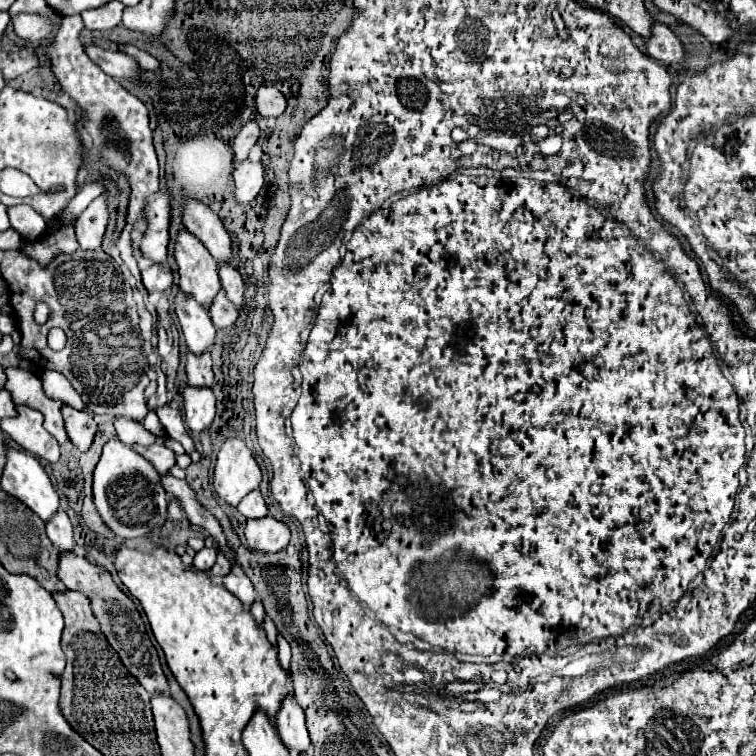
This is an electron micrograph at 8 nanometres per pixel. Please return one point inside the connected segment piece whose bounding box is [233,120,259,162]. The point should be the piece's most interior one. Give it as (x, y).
(248, 135)

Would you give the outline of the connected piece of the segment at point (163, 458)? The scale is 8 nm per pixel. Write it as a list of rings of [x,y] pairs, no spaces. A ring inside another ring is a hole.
[[[157,440],[157,442],[151,444],[151,446],[133,446],[133,448],[135,448],[135,452],[139,452],[143,458],[147,458],[161,476],[169,474],[169,470],[175,466],[175,454],[173,454],[161,440]]]

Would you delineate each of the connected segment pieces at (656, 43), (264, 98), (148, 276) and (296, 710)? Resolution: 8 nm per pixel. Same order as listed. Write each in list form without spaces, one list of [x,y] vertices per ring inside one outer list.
[[[655,22],[651,28],[651,38],[647,40],[647,54],[665,64],[679,64],[685,60],[685,48],[681,40],[665,26]]]
[[[261,86],[257,90],[255,104],[257,104],[257,112],[261,116],[275,118],[275,116],[281,116],[285,112],[287,100],[285,100],[285,96],[277,88],[273,88],[273,86]]]
[[[167,262],[165,264],[151,264],[149,268],[145,268],[141,272],[141,276],[143,276],[143,284],[149,292],[157,292],[157,290],[163,292],[163,290],[171,288],[171,284],[173,284],[173,272]]]
[[[285,696],[281,712],[277,714],[277,730],[291,752],[305,752],[311,744],[303,708],[293,700],[293,696]]]

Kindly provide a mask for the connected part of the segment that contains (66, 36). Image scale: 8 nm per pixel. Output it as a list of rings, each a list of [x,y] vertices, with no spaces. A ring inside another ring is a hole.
[[[65,16],[61,20],[61,30],[55,36],[55,42],[47,48],[53,74],[61,82],[65,94],[69,94],[85,112],[83,128],[93,136],[93,146],[101,150],[103,160],[109,160],[111,166],[127,170],[131,184],[131,202],[129,202],[129,224],[125,230],[125,238],[129,238],[131,222],[137,216],[143,216],[145,196],[155,194],[159,190],[159,164],[153,148],[153,138],[149,130],[149,116],[145,104],[129,94],[119,82],[107,76],[83,50],[79,34],[83,30],[81,16]]]

